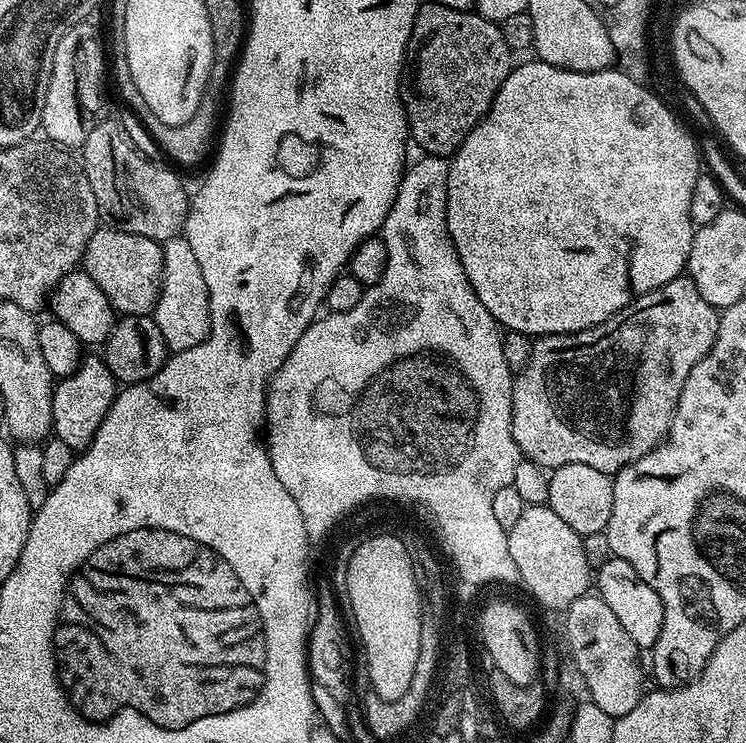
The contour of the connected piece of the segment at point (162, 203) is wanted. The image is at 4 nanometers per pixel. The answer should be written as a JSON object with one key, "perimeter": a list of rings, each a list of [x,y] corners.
{"perimeter":[[[104,118],[96,123],[82,145],[83,152],[84,173],[105,217],[113,216],[116,219],[113,221],[119,222],[125,232],[151,240],[168,242],[181,235],[190,207],[190,196],[184,193],[183,182],[170,169],[143,156],[131,134],[118,121]]]}

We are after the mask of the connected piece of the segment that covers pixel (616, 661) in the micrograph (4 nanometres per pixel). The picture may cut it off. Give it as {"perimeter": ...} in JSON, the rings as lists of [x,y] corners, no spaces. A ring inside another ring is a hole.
{"perimeter":[[[589,594],[578,598],[563,613],[564,616],[564,632],[568,635],[568,648],[572,651],[570,656],[571,663],[576,664],[578,670],[581,671],[582,678],[585,679],[583,691],[586,693],[587,699],[597,704],[599,709],[604,710],[606,714],[619,718],[630,714],[630,710],[634,710],[634,706],[638,706],[640,697],[645,691],[644,676],[646,680],[646,672],[640,669],[641,649],[636,647],[634,638],[630,638],[630,634],[626,634],[626,630],[618,623],[618,617],[611,612],[610,606],[606,606],[606,602],[599,594]]]}

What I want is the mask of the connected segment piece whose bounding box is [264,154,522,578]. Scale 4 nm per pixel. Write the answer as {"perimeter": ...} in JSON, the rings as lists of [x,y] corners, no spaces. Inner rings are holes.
{"perimeter":[[[427,154],[419,157],[421,160],[417,164],[409,163],[407,165],[404,177],[400,180],[398,186],[398,194],[394,198],[394,202],[390,206],[390,210],[384,219],[384,227],[382,229],[382,239],[386,246],[386,270],[382,274],[382,278],[371,286],[365,287],[364,296],[358,302],[358,306],[354,306],[349,312],[328,312],[321,315],[319,318],[312,321],[310,327],[302,334],[302,338],[298,338],[298,342],[290,350],[290,354],[282,362],[282,366],[268,381],[268,394],[264,405],[264,414],[266,417],[266,447],[268,449],[268,457],[272,463],[274,474],[278,474],[278,482],[282,482],[282,486],[286,486],[286,490],[290,490],[290,498],[294,498],[294,502],[298,502],[298,510],[302,514],[302,522],[306,526],[306,530],[314,530],[317,532],[324,526],[332,523],[340,512],[346,511],[348,504],[355,504],[357,498],[372,499],[378,496],[385,502],[403,502],[405,498],[416,496],[417,498],[426,498],[428,504],[434,506],[437,518],[444,523],[444,536],[450,537],[450,547],[452,552],[460,552],[460,565],[466,569],[466,575],[473,578],[510,578],[514,575],[515,566],[512,565],[510,552],[502,550],[502,538],[506,535],[502,530],[502,526],[498,526],[498,521],[494,518],[494,494],[498,494],[498,490],[509,487],[514,478],[514,469],[518,466],[518,462],[522,459],[520,448],[514,442],[514,434],[512,433],[512,381],[514,373],[510,366],[506,366],[506,357],[502,354],[502,342],[504,341],[502,329],[496,323],[495,318],[490,314],[490,310],[486,310],[486,306],[482,306],[482,302],[478,302],[478,294],[474,294],[474,290],[470,286],[470,282],[466,278],[466,274],[462,270],[462,262],[458,258],[458,250],[454,246],[454,242],[448,233],[448,223],[446,222],[446,194],[448,193],[448,165],[449,161],[442,156],[430,156]]]}

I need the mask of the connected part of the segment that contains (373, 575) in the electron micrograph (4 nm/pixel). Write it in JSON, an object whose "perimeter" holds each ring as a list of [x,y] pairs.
{"perimeter":[[[396,534],[370,536],[368,540],[362,542],[355,550],[353,556],[349,560],[349,568],[342,575],[344,588],[348,591],[348,604],[352,607],[352,616],[356,619],[356,632],[360,635],[360,644],[364,647],[364,664],[368,667],[368,680],[372,683],[371,691],[377,696],[381,696],[383,700],[397,700],[402,698],[402,694],[406,694],[406,690],[410,690],[410,682],[414,678],[415,666],[418,663],[418,654],[420,648],[420,615],[421,615],[421,594],[418,582],[415,580],[414,566],[411,564],[410,554],[407,548],[400,541]]]}

